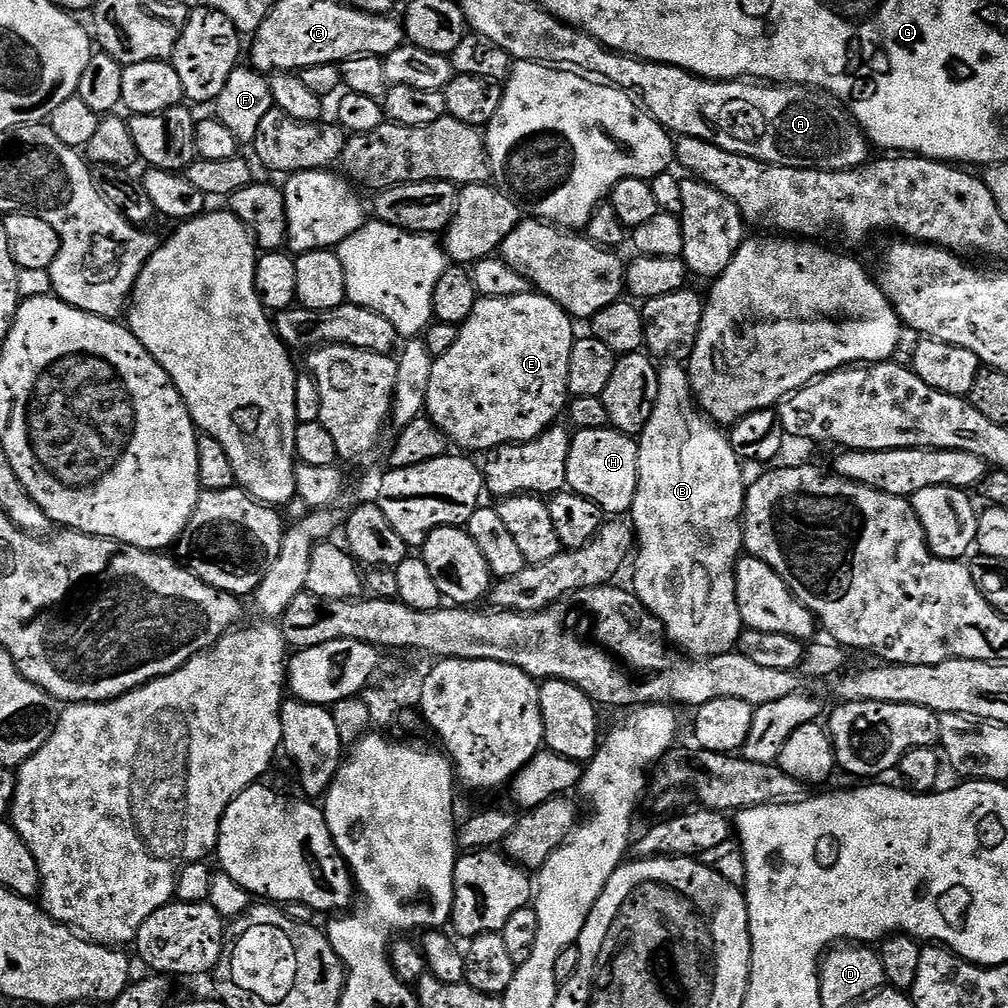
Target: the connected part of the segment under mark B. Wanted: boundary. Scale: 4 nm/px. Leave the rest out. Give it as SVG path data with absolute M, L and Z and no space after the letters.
M668 362L659 369L658 402L654 402L654 410L650 414L650 422L638 437L638 490L634 494L634 502L630 513L630 523L636 534L638 555L635 557L636 569L632 572L631 591L635 592L649 612L664 623L664 635L681 653L693 658L711 658L733 651L740 643L740 633L744 631L744 623L738 614L738 598L736 597L736 562L742 555L744 547L744 497L746 495L746 479L742 462L734 454L732 443L727 435L713 421L704 415L692 398L692 387L688 381L688 369L683 363Z

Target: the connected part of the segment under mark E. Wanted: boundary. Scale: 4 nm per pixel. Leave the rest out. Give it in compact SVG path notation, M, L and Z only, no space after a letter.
M529 290L510 298L490 298L486 296L477 299L474 310L470 310L470 318L466 318L466 322L459 325L454 346L450 346L450 350L446 350L446 354L433 359L432 369L430 370L430 384L424 399L428 419L436 423L438 430L444 436L447 436L455 447L456 444L460 447L457 449L468 454L476 454L472 452L487 454L494 448L500 448L503 444L524 444L527 440L537 440L547 428L553 427L559 421L556 419L562 416L562 413L568 407L570 399L568 395L570 350L574 339L572 324L574 325L573 317L569 316L566 310L562 310L562 306L558 306L558 302L554 302L549 296L541 296L535 290Z

